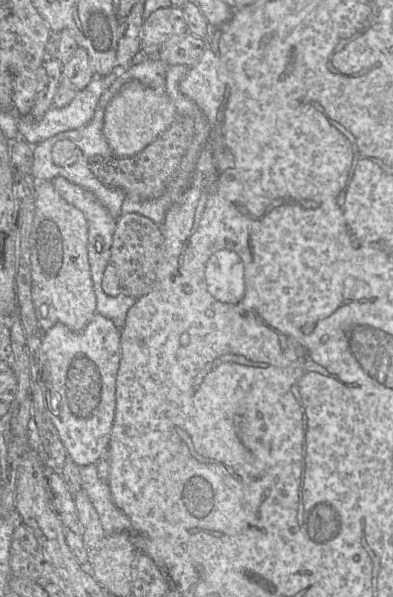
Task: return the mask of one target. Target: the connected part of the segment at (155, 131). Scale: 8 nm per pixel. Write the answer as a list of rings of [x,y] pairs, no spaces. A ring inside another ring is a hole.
[[[136,79],[126,81],[107,104],[104,112],[103,135],[114,155],[135,155],[156,140],[173,123],[176,107],[165,91],[155,91]]]

